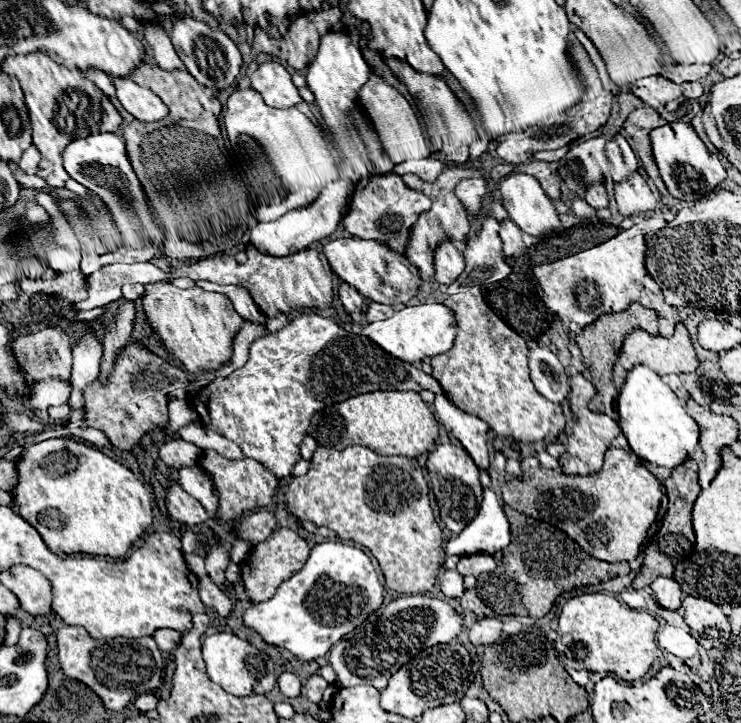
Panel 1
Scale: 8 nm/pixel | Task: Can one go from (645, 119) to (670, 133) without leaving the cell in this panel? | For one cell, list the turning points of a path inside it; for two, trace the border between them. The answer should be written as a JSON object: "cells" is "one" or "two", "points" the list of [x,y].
{"cells":"two","points":[[668,123],[651,130],[650,133],[653,156],[655,157],[661,178],[667,187],[668,195]]}

